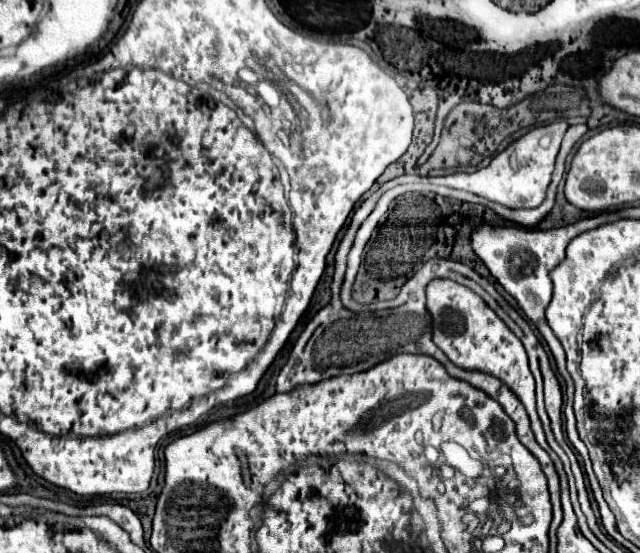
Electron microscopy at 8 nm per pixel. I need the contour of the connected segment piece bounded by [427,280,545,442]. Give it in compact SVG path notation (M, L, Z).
M433 280L427 286L427 308L433 316L433 342L445 356L465 370L477 370L497 376L523 402L537 442L545 440L541 420L535 410L535 380L529 370L527 354L521 340L499 320L499 316L469 288L453 280Z

